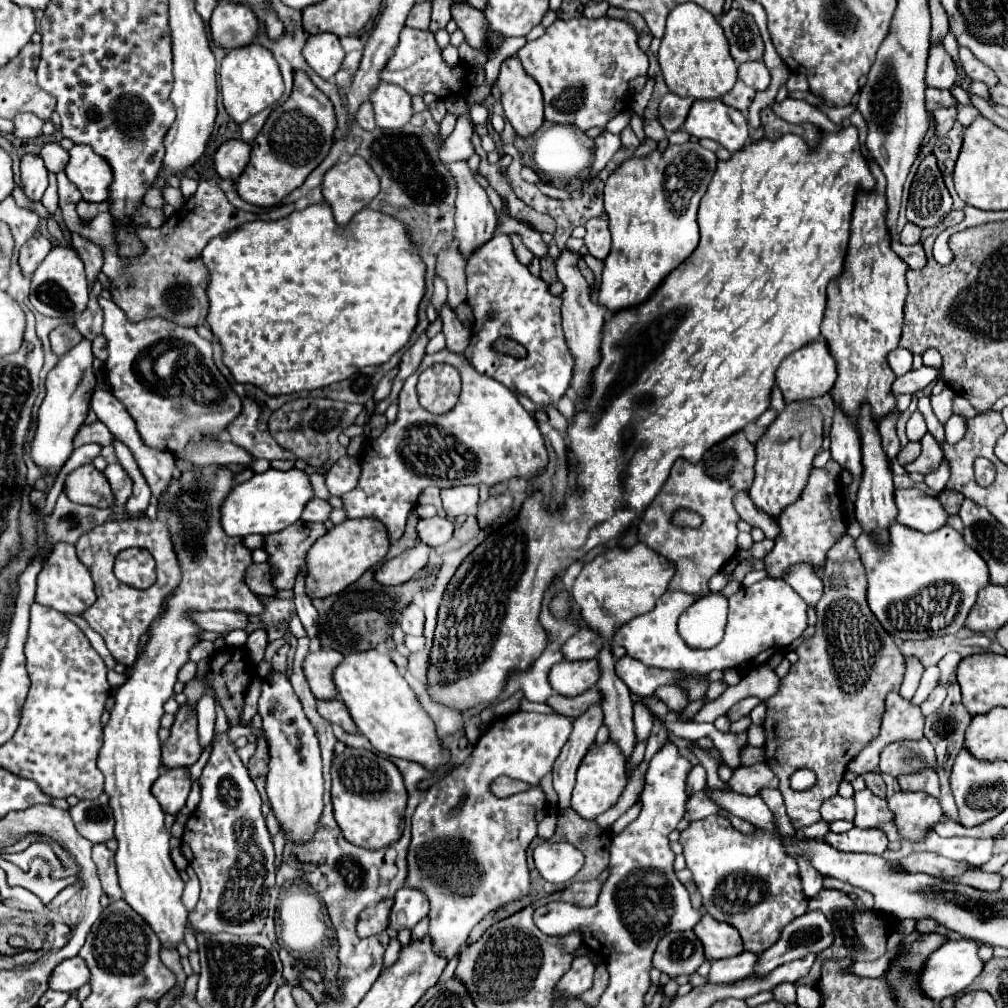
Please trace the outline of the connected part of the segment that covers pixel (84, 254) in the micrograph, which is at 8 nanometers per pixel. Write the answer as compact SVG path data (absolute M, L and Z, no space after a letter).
M72 235L72 247L76 247L80 259L86 265L88 281L90 281L90 285L94 285L96 279L98 279L98 273L102 269L102 253L100 253L100 249L96 245L92 245L90 241L86 241L84 237L80 237L80 235Z

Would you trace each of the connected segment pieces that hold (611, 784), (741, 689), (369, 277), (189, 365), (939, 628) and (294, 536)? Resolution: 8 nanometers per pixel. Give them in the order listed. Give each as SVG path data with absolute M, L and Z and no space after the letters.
M608 739L604 745L594 743L586 751L586 755L578 767L576 785L572 791L572 809L584 819L596 819L600 813L608 811L624 791L624 785L626 785L624 765L626 765L626 757L612 739Z
M768 663L755 667L741 679L738 685L728 686L716 701L710 701L702 709L702 713L696 713L694 721L714 721L716 717L724 715L734 703L749 696L755 696L760 701L764 701L778 691L778 683L780 683L780 677Z
M328 203L310 205L302 211L294 211L292 215L288 215L284 219L278 219L278 221L244 223L244 225L232 229L230 233L214 237L204 247L202 261L210 271L210 283L208 283L210 311L208 311L206 321L224 349L224 365L232 371L232 375L238 383L252 383L270 395L288 395L288 393L296 393L296 391L320 389L330 383L352 377L358 369L362 369L366 365L386 363L398 349L402 349L410 341L410 335L418 325L418 305L426 291L424 261L420 259L420 249L416 247L416 243L410 241L410 233L406 231L404 223L400 223L398 219L392 219L390 215L382 215L382 211L374 211L368 207L358 211L348 225L338 225L334 221L332 209L328 207Z
M100 297L100 305L104 311L102 333L108 341L108 361L104 365L106 379L110 381L112 393L116 395L116 399L124 403L124 407L136 421L142 441L152 449L176 453L176 451L182 451L188 439L192 439L192 435L196 433L220 435L222 431L226 431L226 427L240 415L242 403L240 403L240 397L228 385L226 377L214 365L212 345L206 339L202 339L194 329L178 327L172 321L156 317L156 319L144 319L144 321L132 323L124 315L124 311L116 307L116 303Z
M894 523L890 525L890 545L886 549L874 545L868 535L860 535L856 551L866 569L868 605L882 627L898 639L930 639L958 633L980 589L988 583L984 559L950 525L934 533L920 533Z
M298 521L284 531L266 535L266 553L270 555L270 565L274 571L274 587L276 589L292 589L296 585L296 577L300 571L308 575L306 569L306 553L314 545L318 537L326 533L324 523L308 523Z

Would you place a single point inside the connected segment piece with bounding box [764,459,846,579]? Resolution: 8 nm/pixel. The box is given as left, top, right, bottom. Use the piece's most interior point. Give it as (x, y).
(811, 526)

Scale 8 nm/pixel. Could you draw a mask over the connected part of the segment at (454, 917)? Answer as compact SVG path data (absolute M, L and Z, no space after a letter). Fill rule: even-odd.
M516 711L506 715L502 721L494 717L492 725L476 741L470 757L454 769L450 775L436 781L422 797L416 813L412 815L412 843L408 851L408 887L422 889L430 899L430 937L434 939L434 951L444 957L454 957L458 947L468 939L472 927L490 911L504 903L516 901L528 893L530 877L526 867L526 849L536 837L536 825L546 815L546 797L540 791L540 779L552 771L560 747L566 743L572 731L572 719L556 713L524 713ZM506 775L530 783L530 789L510 797L496 797L490 785L496 777ZM468 795L464 807L454 811L460 797Z

